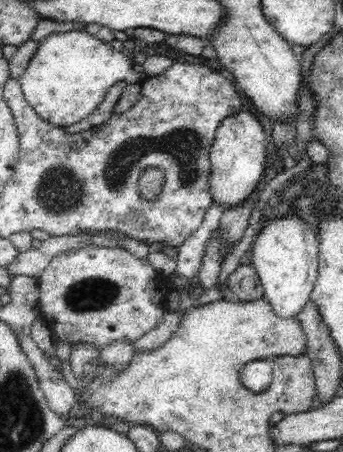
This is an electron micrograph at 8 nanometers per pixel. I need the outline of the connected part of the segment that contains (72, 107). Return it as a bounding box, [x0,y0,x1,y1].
[17,29,140,127]

